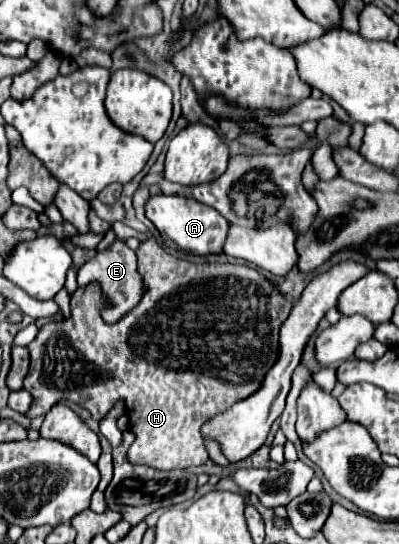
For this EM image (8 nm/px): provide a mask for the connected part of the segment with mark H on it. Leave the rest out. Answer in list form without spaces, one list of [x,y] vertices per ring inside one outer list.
[[[153,238],[141,242],[135,253],[139,258],[137,272],[145,282],[145,294],[129,314],[115,324],[107,324],[99,316],[99,308],[105,304],[99,288],[95,284],[91,288],[77,288],[71,298],[71,318],[45,324],[27,346],[31,352],[31,368],[25,378],[25,390],[31,392],[33,402],[25,416],[45,416],[57,402],[71,400],[99,420],[117,400],[125,400],[129,428],[135,434],[133,450],[129,452],[133,464],[149,464],[159,470],[201,466],[209,458],[201,440],[201,426],[211,416],[225,412],[235,402],[259,390],[267,370],[279,358],[279,328],[287,320],[293,304],[265,274],[247,264],[193,264],[167,254]]]

